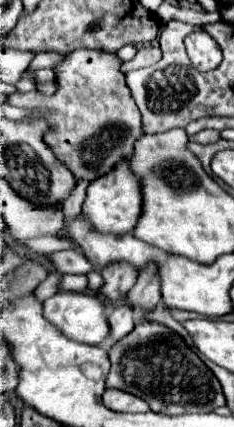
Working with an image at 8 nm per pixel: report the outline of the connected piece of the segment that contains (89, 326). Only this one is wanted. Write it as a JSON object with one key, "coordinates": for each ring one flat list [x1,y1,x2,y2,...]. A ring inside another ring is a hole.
{"coordinates":[[56,292,42,302,44,318,66,338,84,344,100,344,108,336,104,306,98,298,76,292]]}

